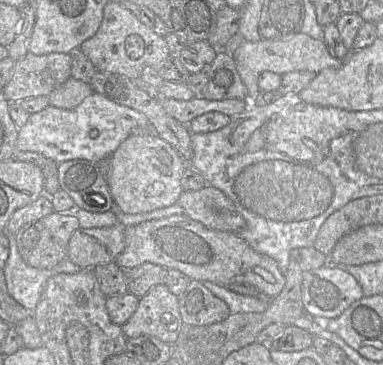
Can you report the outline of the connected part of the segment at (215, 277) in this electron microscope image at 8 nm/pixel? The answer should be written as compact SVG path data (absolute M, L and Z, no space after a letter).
M185 213L125 228L125 246L115 263L122 269L131 269L145 262L179 270L192 280L224 286L251 284L269 298L278 296L286 284L277 262L252 249L238 233L207 228Z

